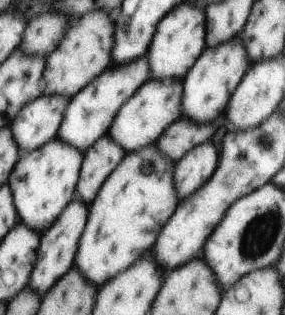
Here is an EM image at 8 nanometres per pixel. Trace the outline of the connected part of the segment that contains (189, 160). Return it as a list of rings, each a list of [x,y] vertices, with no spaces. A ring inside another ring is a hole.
[[[209,140],[194,146],[174,162],[175,174],[172,175],[172,179],[175,180],[178,201],[195,194],[208,182],[214,174],[214,169],[218,169],[216,157],[216,149]]]

